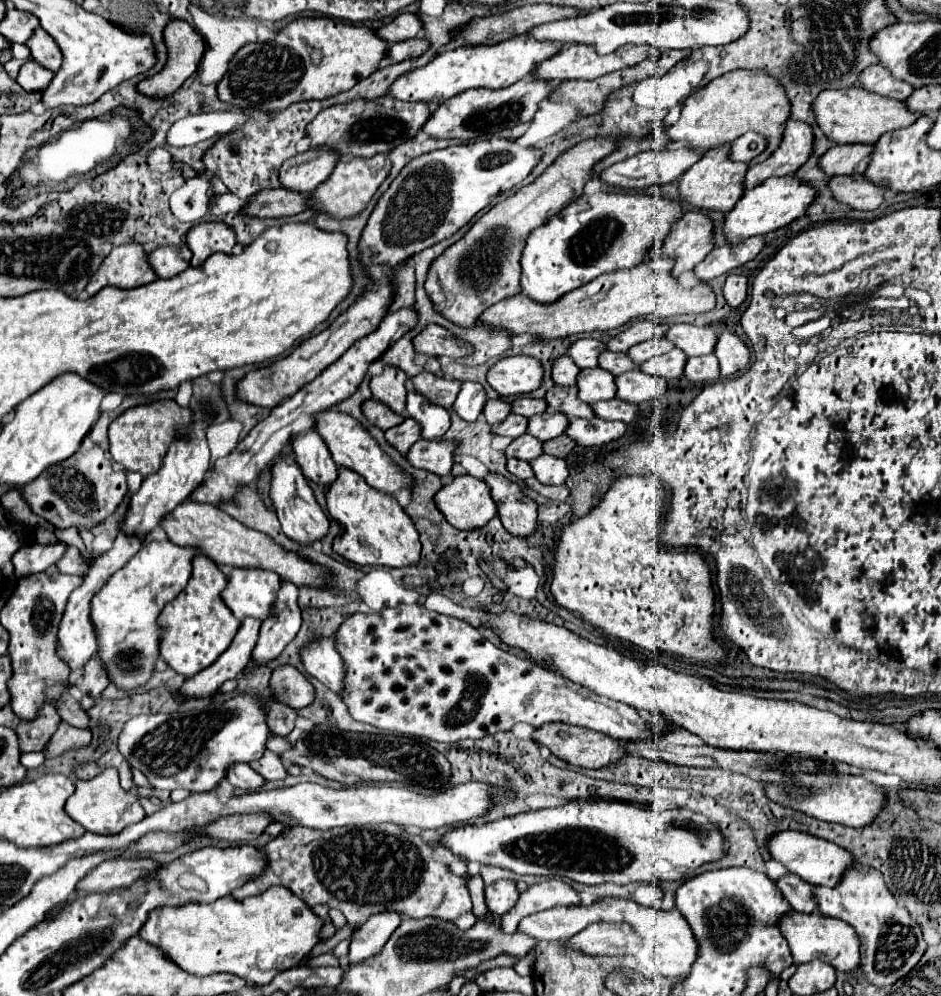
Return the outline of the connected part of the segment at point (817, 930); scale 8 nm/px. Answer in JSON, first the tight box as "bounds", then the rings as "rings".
{"bounds":[779,911,861,975],"rings":[[[793,911],[793,913],[785,915],[779,921],[779,925],[781,925],[785,939],[789,941],[795,965],[809,963],[813,959],[823,959],[823,961],[831,963],[841,973],[847,973],[847,975],[857,973],[857,969],[861,965],[861,959],[859,959],[859,945],[861,943],[859,943],[859,937],[851,929],[849,923],[833,919],[833,917],[823,917],[819,911],[813,911],[813,913]]]}

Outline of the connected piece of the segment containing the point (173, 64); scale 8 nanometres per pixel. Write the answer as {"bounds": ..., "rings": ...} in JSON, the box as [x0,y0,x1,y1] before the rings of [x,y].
{"bounds":[139,21,205,97],"rings":[[[171,21],[171,25],[167,25],[165,45],[169,59],[163,71],[139,83],[139,91],[149,97],[173,95],[189,77],[195,75],[205,53],[203,37],[185,21]]]}

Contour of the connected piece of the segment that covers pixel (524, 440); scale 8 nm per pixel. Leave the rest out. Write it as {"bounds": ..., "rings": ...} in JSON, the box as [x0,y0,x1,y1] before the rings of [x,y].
{"bounds":[505,433,543,461],"rings":[[[525,433],[517,439],[511,441],[511,445],[505,449],[507,457],[515,457],[521,461],[533,461],[535,457],[539,457],[543,453],[543,445],[541,441],[537,441],[533,435]]]}

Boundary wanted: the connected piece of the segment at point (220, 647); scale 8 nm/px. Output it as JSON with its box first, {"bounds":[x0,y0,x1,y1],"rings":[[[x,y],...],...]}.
{"bounds":[157,555,241,677],"rings":[[[197,555],[193,559],[191,579],[185,585],[183,593],[169,601],[161,611],[157,623],[163,629],[159,655],[175,673],[193,677],[201,669],[215,663],[217,657],[231,645],[241,621],[233,617],[231,609],[223,603],[219,595],[225,589],[225,585],[227,577],[217,569],[217,565],[203,555]]]}

